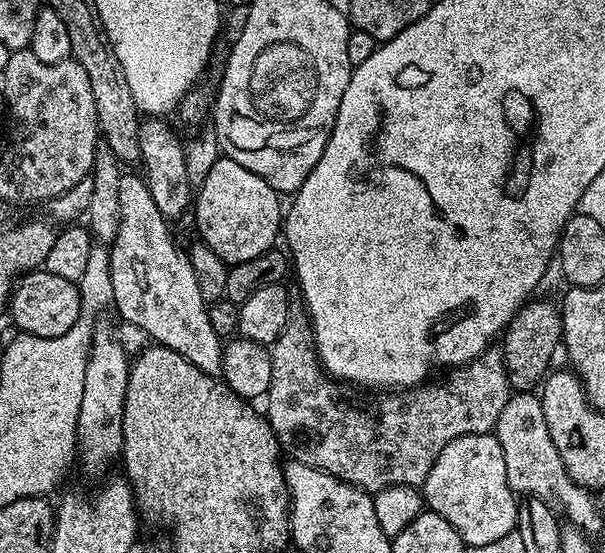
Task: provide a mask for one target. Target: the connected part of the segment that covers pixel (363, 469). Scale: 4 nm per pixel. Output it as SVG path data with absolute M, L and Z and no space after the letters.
M292 288L288 292L288 319L286 320L286 328L282 328L282 336L278 336L278 340L271 343L270 349L272 351L272 371L270 372L270 388L266 395L266 403L268 402L268 410L266 409L266 417L268 423L271 424L274 431L288 430L288 428L294 428L294 414L296 414L296 422L298 422L298 406L300 410L312 410L314 416L318 416L320 420L332 420L334 418L334 426L338 424L336 420L340 418L340 434L342 436L338 440L338 444L342 444L342 448L320 448L320 462L322 467L326 466L326 473L328 474L328 468L332 468L332 473L335 470L348 470L350 468L350 480L348 481L351 486L358 486L362 490L369 492L375 492L377 490L385 490L387 486L415 486L417 488L423 487L426 476L430 476L430 468L434 468L434 460L438 460L438 456L442 456L442 448L446 448L446 444L450 444L450 440L458 440L462 436L467 434L487 434L495 431L498 424L498 416L502 416L502 408L506 408L508 399L512 397L514 391L512 386L508 383L508 369L504 367L504 351L500 348L489 348L480 355L474 362L468 362L465 366L457 366L449 369L448 374L441 382L435 382L435 380L429 380L421 385L411 387L399 392L389 393L380 403L377 404L376 410L359 410L356 406L351 406L346 399L340 398L341 387L338 385L337 379L331 377L327 370L320 365L320 359L316 353L316 338L312 334L312 322L308 319L308 310L304 306L304 297L300 294L299 289Z

